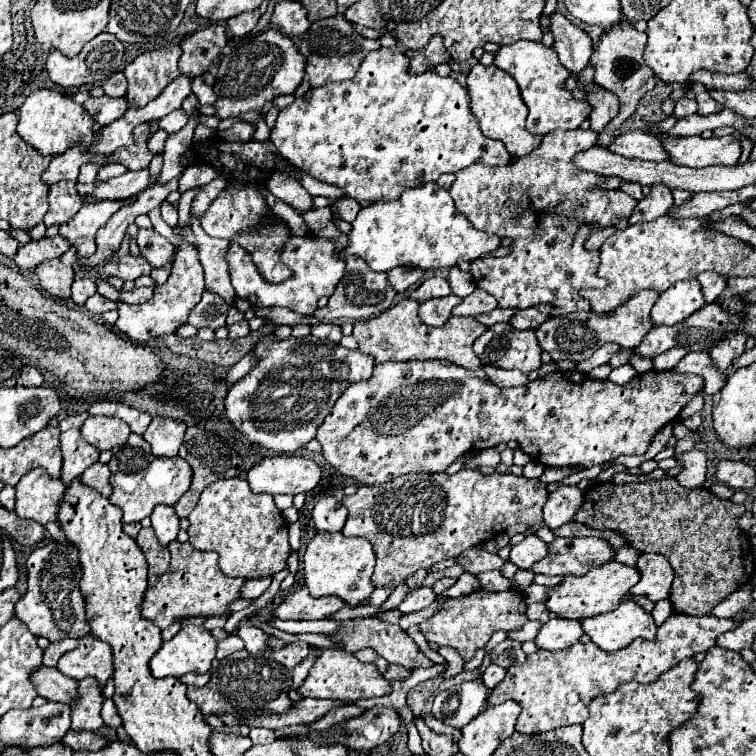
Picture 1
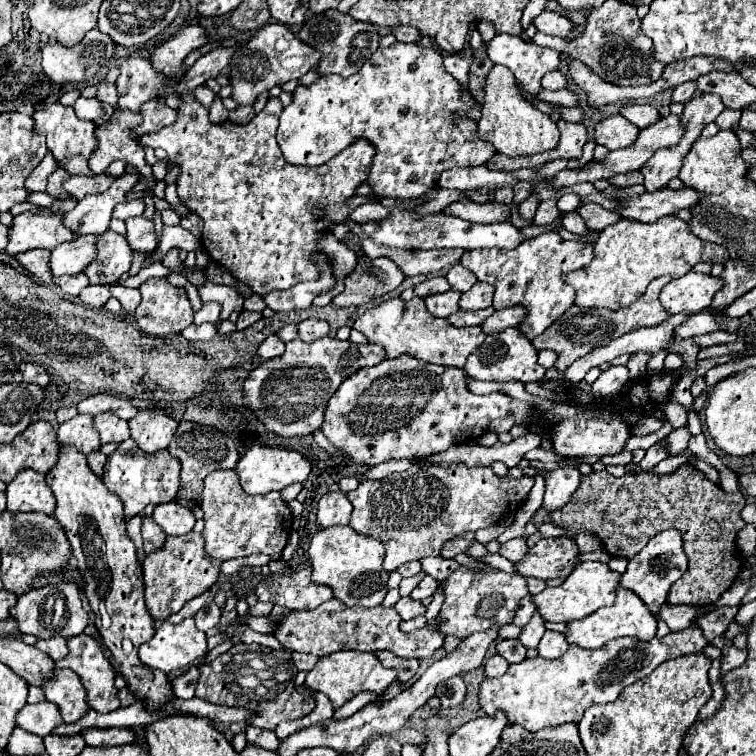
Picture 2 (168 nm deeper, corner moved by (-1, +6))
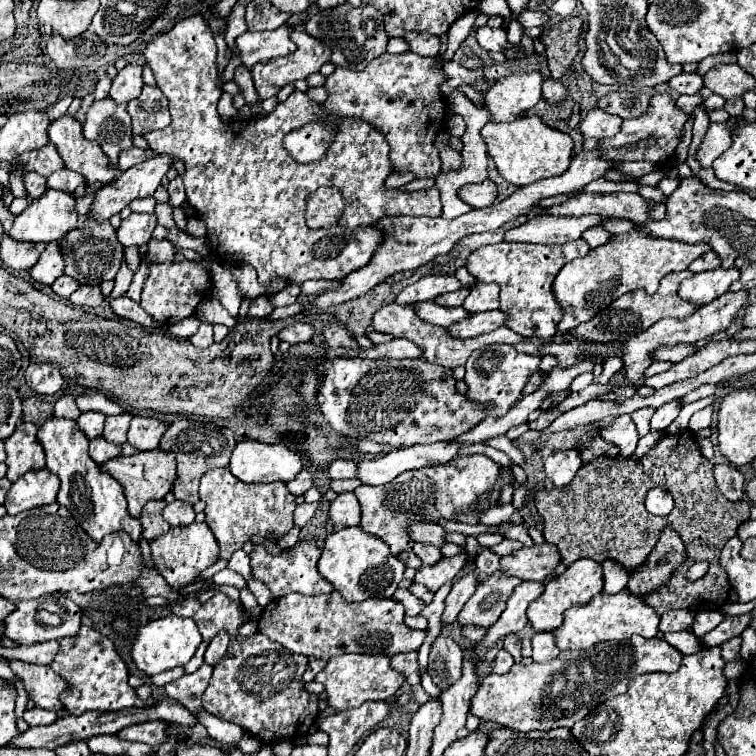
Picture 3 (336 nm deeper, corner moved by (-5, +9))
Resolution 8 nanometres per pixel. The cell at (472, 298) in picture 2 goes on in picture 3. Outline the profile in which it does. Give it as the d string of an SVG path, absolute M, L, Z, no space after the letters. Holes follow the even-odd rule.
M477 282L469 296L463 302L463 308L469 312L487 312L499 308L499 286L497 284L483 284Z

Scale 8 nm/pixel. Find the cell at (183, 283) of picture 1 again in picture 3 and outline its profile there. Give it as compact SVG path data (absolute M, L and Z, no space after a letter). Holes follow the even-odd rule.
M183 260L181 264L165 262L159 266L151 266L151 272L143 286L141 306L153 316L157 324L171 326L183 318L193 316L197 304L209 294L209 290L211 290L211 272L199 268L195 262L189 260Z

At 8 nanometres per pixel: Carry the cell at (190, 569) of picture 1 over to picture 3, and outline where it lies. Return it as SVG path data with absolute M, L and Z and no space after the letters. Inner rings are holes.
M193 522L189 526L171 528L167 534L151 540L149 544L151 544L151 554L153 554L153 560L155 560L155 568L159 570L159 574L167 580L167 584L175 592L181 592L185 586L193 584L207 566L211 566L219 560L217 538L213 538L213 532L209 530L207 524Z

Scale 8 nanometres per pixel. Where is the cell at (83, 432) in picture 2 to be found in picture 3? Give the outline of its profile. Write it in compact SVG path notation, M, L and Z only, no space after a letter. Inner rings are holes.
M83 412L77 418L79 430L83 430L83 434L89 440L93 440L93 438L103 434L103 424L105 424L105 414L101 414L101 412Z

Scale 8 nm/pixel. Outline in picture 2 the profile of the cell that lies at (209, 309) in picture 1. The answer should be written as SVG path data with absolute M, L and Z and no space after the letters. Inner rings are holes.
M203 303L203 307L193 317L193 323L195 325L201 325L205 321L215 323L217 317L219 317L219 313L221 313L221 305L219 303Z

